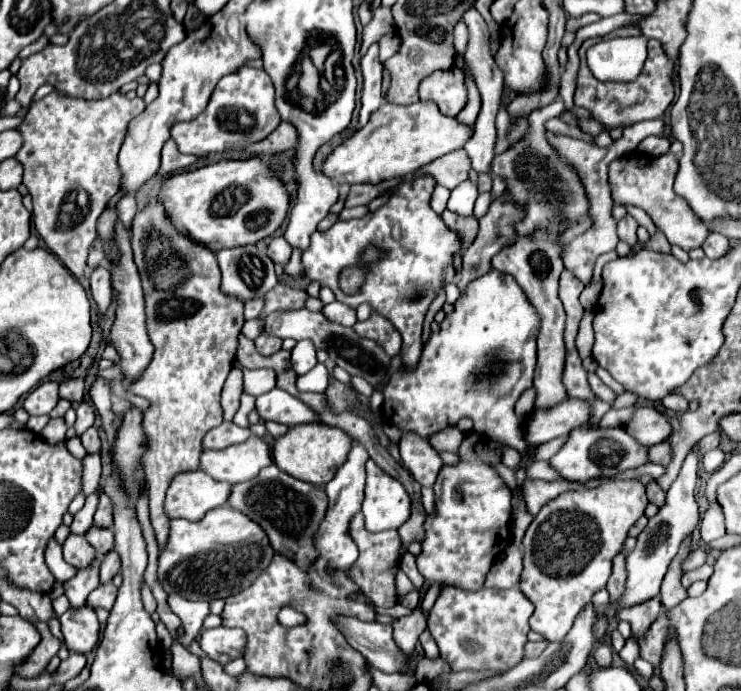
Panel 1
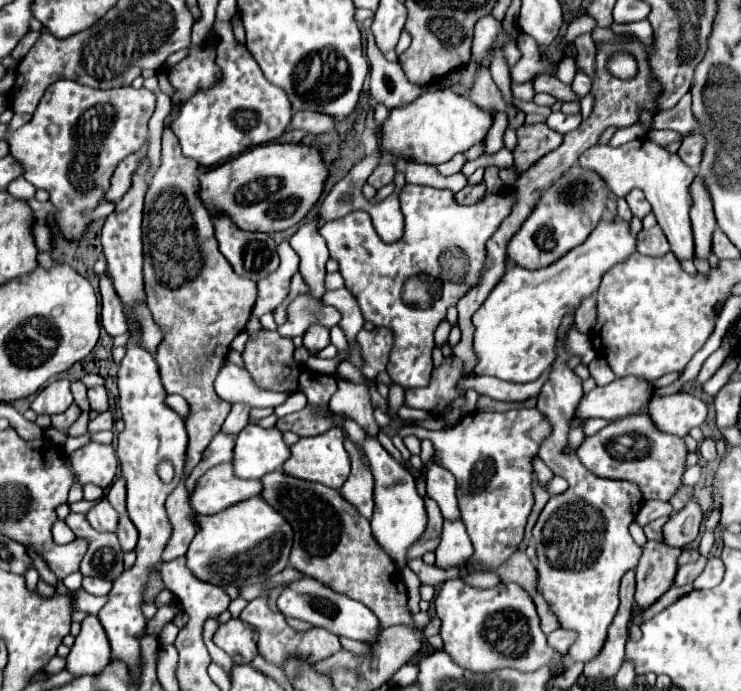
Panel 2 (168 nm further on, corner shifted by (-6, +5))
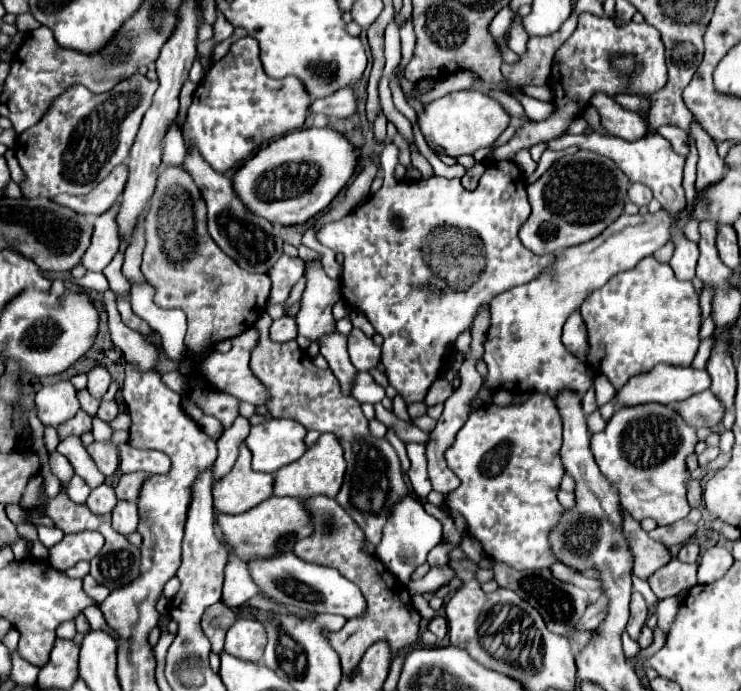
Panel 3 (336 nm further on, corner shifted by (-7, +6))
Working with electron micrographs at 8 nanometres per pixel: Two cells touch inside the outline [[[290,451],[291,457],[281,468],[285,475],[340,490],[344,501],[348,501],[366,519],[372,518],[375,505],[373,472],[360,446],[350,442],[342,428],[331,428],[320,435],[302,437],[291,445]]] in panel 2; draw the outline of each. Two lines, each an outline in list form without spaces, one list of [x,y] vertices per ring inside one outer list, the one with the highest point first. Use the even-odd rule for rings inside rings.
[[[331,428],[320,435],[302,437],[291,445],[291,457],[283,463],[281,470],[290,477],[340,490],[350,473],[350,460],[345,450],[346,440],[342,428]]]
[[[348,439],[345,442],[345,450],[350,460],[349,478],[340,487],[344,501],[357,509],[360,515],[370,520],[374,512],[374,477],[371,466],[368,463],[360,446]]]

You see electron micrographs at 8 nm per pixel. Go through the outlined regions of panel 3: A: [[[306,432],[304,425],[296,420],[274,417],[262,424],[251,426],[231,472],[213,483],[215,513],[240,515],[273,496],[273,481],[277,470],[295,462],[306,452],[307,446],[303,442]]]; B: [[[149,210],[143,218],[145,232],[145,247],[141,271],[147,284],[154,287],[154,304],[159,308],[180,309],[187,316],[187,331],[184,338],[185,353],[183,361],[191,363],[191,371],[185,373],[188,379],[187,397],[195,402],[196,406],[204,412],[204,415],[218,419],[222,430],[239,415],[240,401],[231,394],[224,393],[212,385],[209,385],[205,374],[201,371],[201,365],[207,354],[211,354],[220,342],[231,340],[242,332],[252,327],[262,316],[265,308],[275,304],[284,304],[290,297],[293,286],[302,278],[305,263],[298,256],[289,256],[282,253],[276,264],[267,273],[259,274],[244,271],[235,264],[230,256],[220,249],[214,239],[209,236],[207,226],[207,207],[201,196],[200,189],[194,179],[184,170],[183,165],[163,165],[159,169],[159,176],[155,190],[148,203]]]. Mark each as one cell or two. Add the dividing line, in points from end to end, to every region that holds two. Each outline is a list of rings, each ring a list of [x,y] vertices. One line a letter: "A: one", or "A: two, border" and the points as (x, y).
A: two, border (244, 442), (250, 453), (250, 466), (256, 471), (272, 473), (274, 475)
B: two, border (267, 273), (270, 289), (265, 307)

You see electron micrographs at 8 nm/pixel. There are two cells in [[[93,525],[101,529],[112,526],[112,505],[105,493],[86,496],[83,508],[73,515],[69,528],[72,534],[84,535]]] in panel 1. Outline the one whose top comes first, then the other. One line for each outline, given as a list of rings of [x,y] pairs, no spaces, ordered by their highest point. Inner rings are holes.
[[[96,493],[85,497],[83,508],[73,515],[73,523],[69,528],[72,534],[84,535],[94,525],[94,514],[98,506],[99,495]]]
[[[105,493],[99,495],[98,506],[94,514],[94,526],[110,529],[112,526],[112,505]]]

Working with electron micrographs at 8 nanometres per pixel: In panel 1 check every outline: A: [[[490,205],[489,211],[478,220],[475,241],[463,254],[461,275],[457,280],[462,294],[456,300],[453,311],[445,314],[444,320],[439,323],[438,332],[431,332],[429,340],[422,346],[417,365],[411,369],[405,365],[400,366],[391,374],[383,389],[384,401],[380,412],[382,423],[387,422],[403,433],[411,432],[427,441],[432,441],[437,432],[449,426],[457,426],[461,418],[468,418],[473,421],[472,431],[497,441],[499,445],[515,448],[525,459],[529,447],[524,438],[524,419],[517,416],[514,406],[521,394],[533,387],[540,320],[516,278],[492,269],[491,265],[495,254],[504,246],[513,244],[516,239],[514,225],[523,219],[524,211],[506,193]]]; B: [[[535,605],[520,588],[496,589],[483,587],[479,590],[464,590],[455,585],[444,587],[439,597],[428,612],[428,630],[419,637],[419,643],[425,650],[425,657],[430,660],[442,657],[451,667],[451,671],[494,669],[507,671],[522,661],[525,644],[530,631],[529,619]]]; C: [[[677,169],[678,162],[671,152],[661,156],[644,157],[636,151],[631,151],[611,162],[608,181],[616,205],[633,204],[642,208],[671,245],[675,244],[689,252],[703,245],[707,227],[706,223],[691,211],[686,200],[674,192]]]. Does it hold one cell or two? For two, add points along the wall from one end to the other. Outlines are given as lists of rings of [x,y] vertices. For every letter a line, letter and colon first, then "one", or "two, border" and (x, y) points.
A: two, border (492, 269), (475, 277), (464, 288), (463, 293)
B: two, border (428, 628), (434, 642), (440, 656)
C: one

